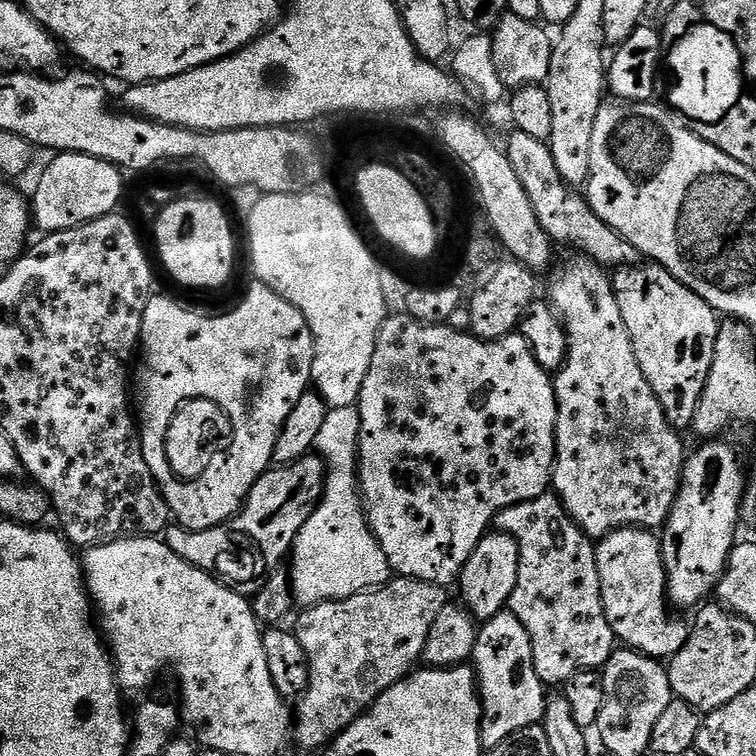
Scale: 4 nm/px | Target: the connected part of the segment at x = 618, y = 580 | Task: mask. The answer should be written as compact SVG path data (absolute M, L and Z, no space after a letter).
M619 528L603 536L596 544L596 561L598 582L602 582L602 606L606 610L606 622L610 622L610 630L614 630L617 641L633 652L664 662L682 650L689 625L672 620L668 613L668 579L660 542L661 537L655 531Z

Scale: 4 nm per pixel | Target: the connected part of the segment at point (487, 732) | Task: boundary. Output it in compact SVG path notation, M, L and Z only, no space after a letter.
M505 610L479 625L471 663L474 665L476 683L480 689L481 749L491 750L502 746L502 742L506 742L510 734L518 734L518 730L523 728L537 727L543 721L544 707L549 702L549 697L544 696L546 685L538 678L538 670L534 666L534 646L530 642L530 634L526 634L526 626L518 622L515 614Z

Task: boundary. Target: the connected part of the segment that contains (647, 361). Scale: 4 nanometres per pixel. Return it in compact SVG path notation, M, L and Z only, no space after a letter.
M644 267L619 269L612 276L612 289L618 298L618 307L622 309L626 330L630 330L634 358L638 358L638 366L642 366L642 374L646 374L646 382L650 382L650 390L654 390L673 428L688 430L694 422L700 395L706 386L710 366L714 362L714 346L718 342L721 321L718 319L717 312L701 296L694 294L694 290L690 290L682 282L678 282L678 278L674 278L665 268Z

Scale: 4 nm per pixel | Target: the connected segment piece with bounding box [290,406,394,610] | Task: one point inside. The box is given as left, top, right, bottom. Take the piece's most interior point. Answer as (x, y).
(335, 556)

